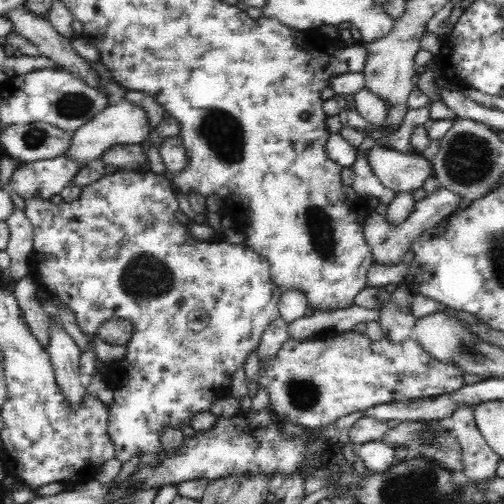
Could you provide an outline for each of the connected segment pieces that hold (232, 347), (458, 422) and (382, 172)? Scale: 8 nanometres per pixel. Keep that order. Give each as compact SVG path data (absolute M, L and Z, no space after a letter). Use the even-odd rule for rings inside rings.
M116 170L110 175L102 176L94 182L81 187L80 196L72 202L62 201L54 205L44 199L25 200L25 215L33 226L32 259L30 260L30 274L39 279L40 290L50 297L58 299L58 308L65 308L74 314L75 322L80 331L86 336L94 335L98 328L112 318L126 320L131 323L132 334L126 347L126 354L117 361L112 362L105 370L104 377L111 387L113 400L106 404L106 433L114 445L114 458L121 464L128 462L133 456L148 454L160 454L164 448L161 443L161 430L166 427L180 429L190 425L191 418L199 412L210 411L211 405L228 393L226 380L232 379L233 374L242 368L245 360L256 352L262 333L274 320L279 318L279 300L283 290L273 284L269 272L269 263L260 254L257 254L246 244L229 244L225 239L220 241L198 242L190 232L187 225L178 219L178 201L174 195L170 182L163 173L138 173L136 171Z
M460 407L451 416L448 426L455 434L462 447L462 460L467 482L482 482L496 474L496 464L501 458L494 452L480 435L474 425L472 407Z
M380 142L366 152L366 161L387 189L402 193L422 187L433 170L430 160L422 157L421 152L410 155L381 146Z

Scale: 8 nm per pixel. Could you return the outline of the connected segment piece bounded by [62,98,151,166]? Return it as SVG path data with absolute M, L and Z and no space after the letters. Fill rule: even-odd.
M121 98L109 104L104 110L98 112L92 120L86 121L80 128L71 132L70 146L64 150L64 157L76 161L82 166L91 160L100 159L103 152L115 144L140 144L150 136L150 125L144 110L133 103Z

